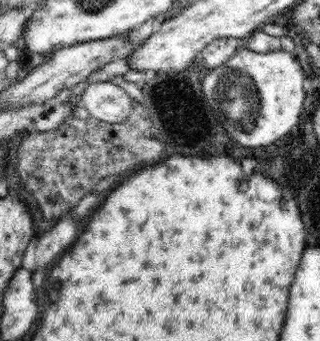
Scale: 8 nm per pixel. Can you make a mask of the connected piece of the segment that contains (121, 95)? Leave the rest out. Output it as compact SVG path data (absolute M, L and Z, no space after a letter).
M109 81L90 85L80 97L80 106L86 107L92 117L106 123L127 121L134 102L120 85Z

